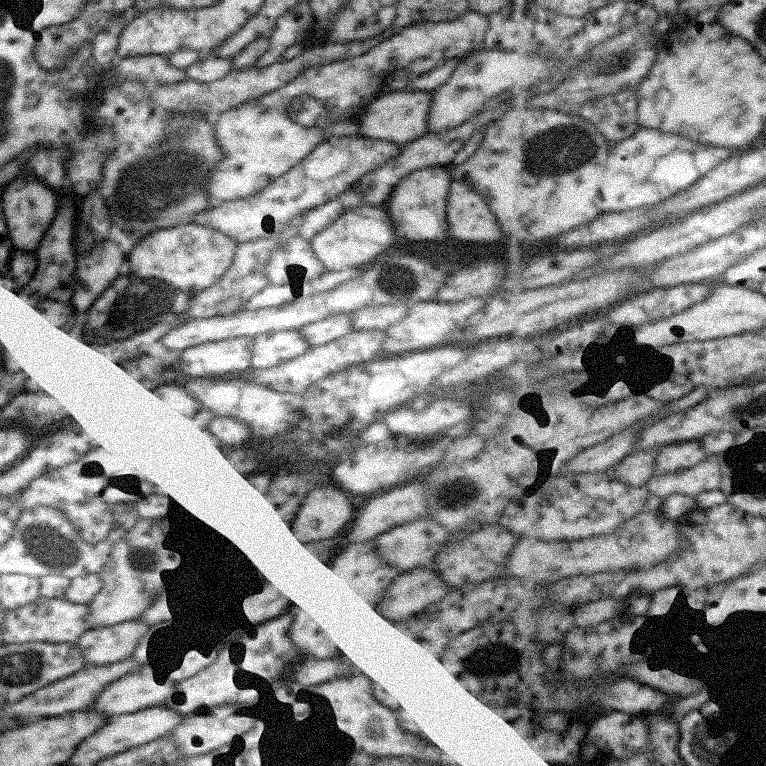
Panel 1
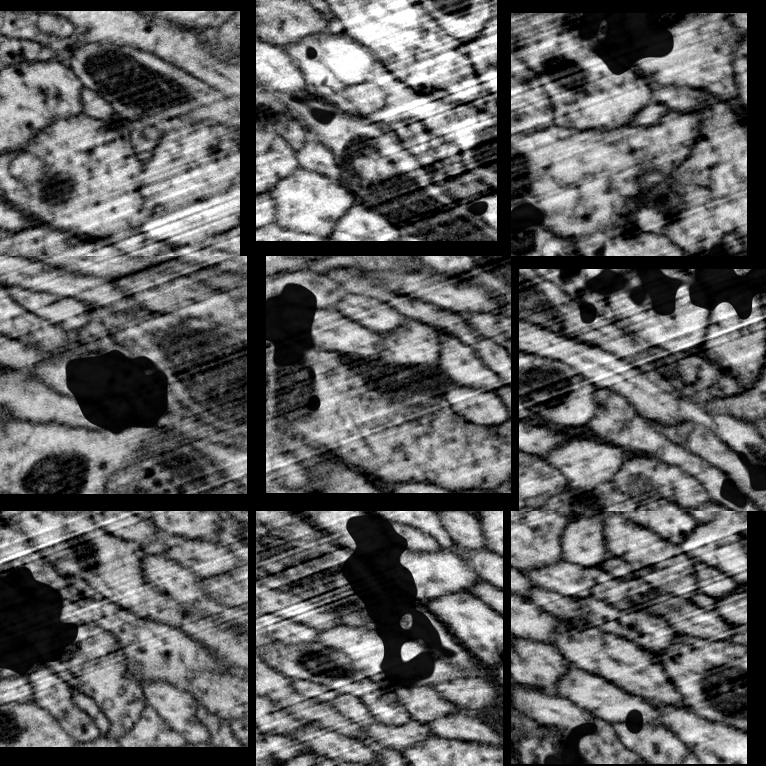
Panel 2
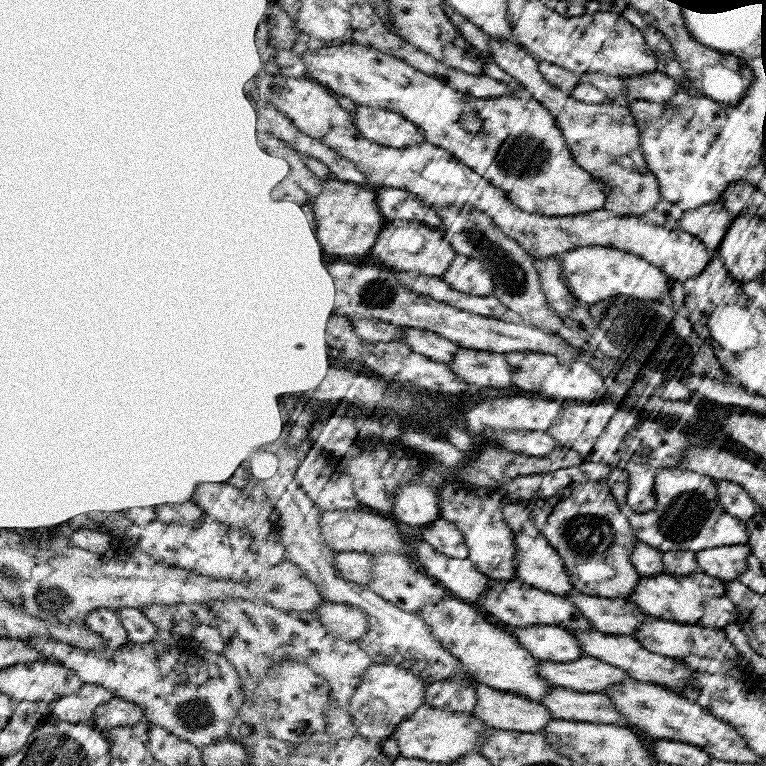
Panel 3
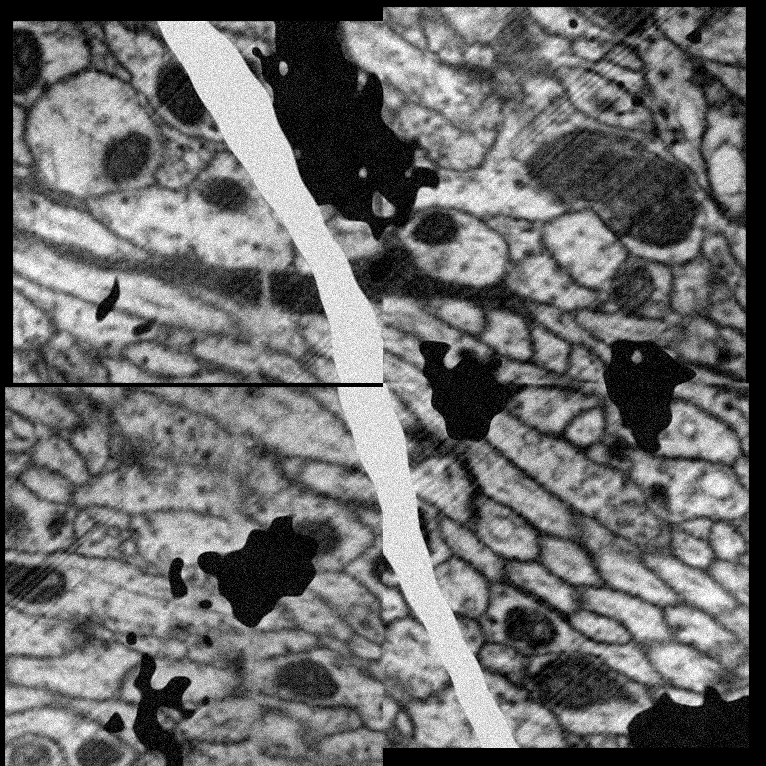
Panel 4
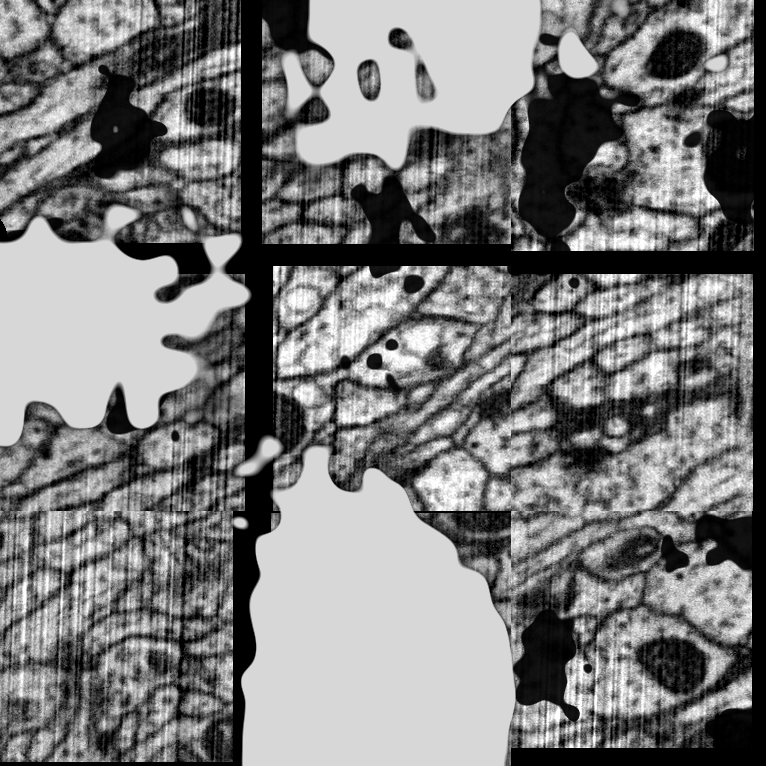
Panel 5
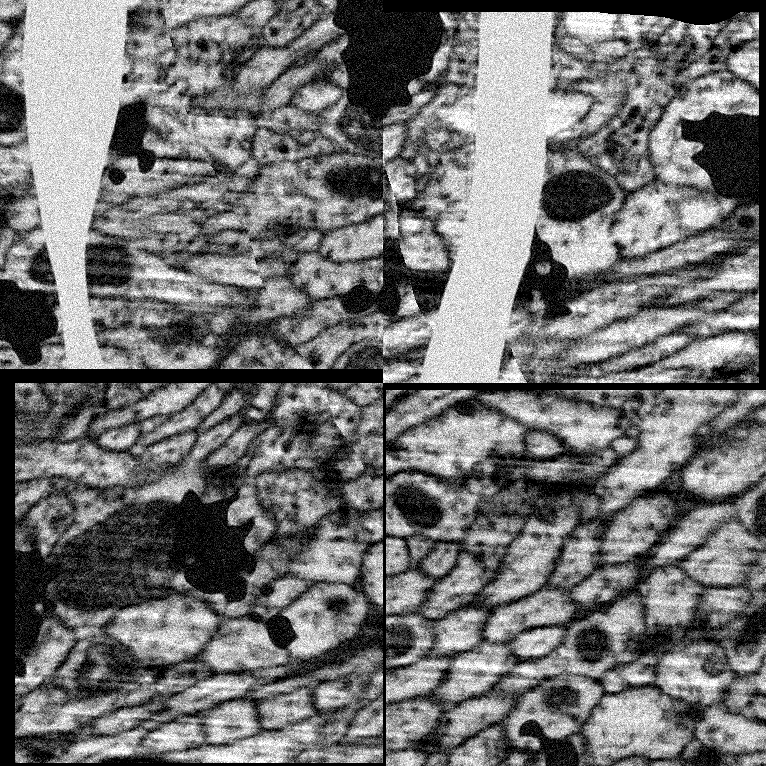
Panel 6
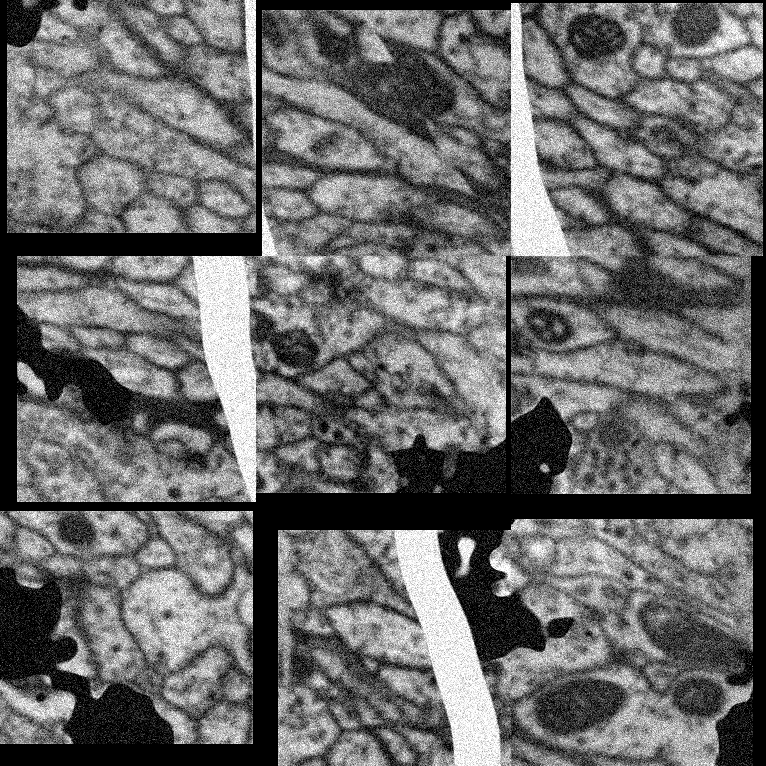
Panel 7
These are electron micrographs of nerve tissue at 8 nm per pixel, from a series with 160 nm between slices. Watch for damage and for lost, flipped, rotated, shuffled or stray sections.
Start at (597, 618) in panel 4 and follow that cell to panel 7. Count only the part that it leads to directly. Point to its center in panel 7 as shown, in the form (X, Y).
(551, 141)

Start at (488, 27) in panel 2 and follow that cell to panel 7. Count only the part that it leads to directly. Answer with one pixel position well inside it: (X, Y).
(31, 546)

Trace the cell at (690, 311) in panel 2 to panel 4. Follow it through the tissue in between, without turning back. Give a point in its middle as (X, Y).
(582, 244)

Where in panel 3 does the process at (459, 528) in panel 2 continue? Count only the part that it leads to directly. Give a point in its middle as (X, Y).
(538, 563)

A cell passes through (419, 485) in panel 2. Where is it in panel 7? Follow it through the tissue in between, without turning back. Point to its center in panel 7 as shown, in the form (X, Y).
(219, 12)

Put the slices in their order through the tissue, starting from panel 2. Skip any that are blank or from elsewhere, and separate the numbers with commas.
2, 5, 7, 3, 1, 6, 4

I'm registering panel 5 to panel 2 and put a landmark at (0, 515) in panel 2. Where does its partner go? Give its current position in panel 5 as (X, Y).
(224, 530)

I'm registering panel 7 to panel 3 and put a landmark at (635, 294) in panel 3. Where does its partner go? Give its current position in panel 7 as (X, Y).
(393, 28)

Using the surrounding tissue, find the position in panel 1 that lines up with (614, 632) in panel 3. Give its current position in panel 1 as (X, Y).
(136, 650)

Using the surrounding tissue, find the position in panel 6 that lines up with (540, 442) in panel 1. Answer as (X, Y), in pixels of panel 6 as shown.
(163, 60)

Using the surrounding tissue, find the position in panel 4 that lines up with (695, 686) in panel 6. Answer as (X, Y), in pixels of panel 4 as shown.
(393, 682)

